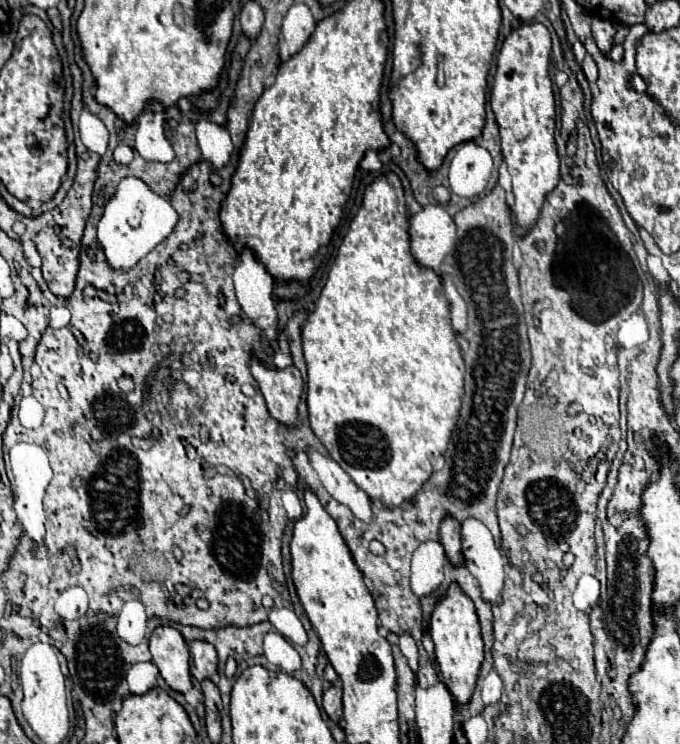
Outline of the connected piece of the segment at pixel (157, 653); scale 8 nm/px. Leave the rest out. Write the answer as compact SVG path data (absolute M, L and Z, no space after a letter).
M158 626L152 636L150 636L150 652L152 652L152 662L158 666L160 670L160 676L166 680L166 684L174 690L174 692L182 692L186 694L190 688L192 688L192 674L190 674L190 652L188 652L188 646L182 638L182 634L170 626Z

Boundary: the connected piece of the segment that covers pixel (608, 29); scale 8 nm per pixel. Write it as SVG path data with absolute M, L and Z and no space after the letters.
M602 18L592 19L592 36L598 44L598 48L602 52L610 52L610 46L612 46L612 36L614 36L616 29L614 28L613 23L608 22L608 20L602 20Z

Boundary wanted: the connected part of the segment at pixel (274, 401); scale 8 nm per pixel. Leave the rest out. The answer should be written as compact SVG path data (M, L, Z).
M252 356L250 372L266 398L270 414L280 422L294 426L298 422L298 402L302 394L302 376L292 364L288 370L272 370L262 360Z

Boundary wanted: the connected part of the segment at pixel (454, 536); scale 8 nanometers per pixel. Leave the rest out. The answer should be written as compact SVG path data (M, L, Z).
M444 518L440 526L440 544L446 550L446 558L452 566L462 562L462 542L460 542L460 524L454 518Z

